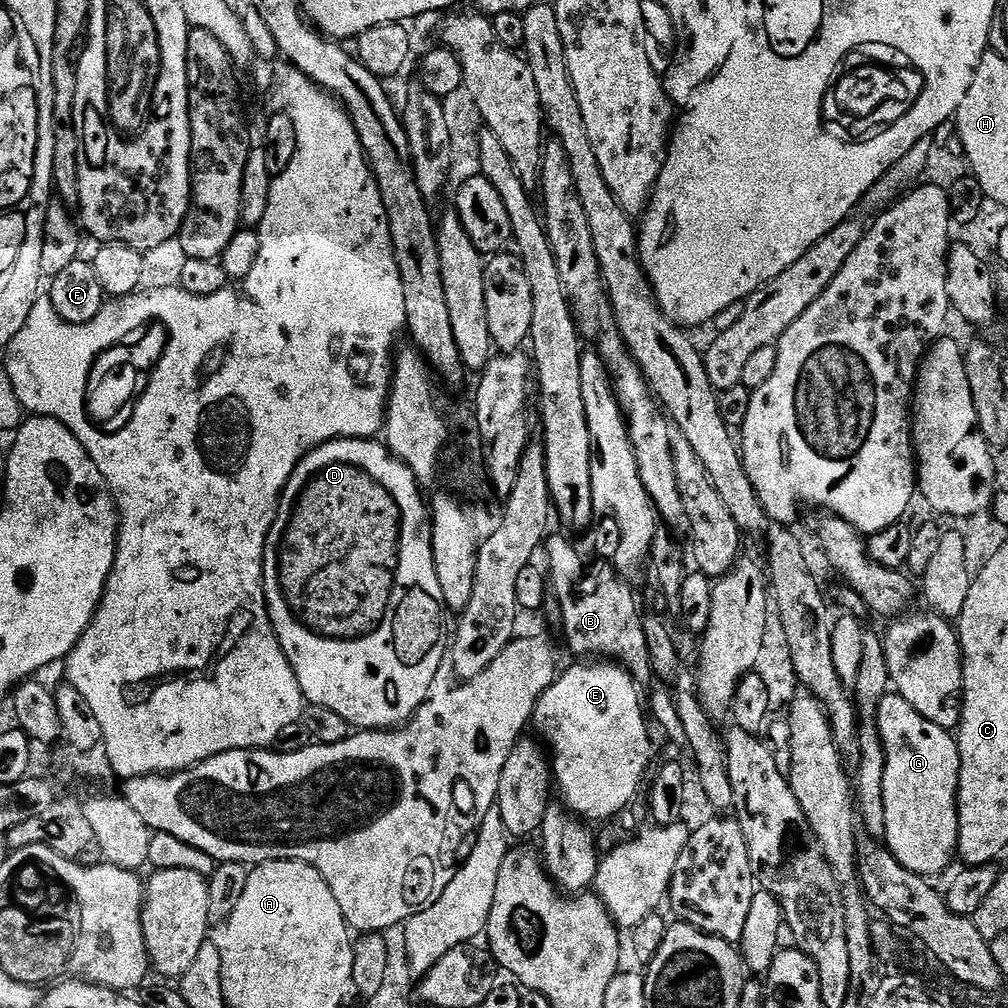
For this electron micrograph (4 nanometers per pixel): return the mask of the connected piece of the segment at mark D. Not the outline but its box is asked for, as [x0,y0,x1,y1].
[264,439,446,730]

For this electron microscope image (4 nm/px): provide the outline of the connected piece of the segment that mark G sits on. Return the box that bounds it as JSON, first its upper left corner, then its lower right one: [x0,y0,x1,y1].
[874,694,960,878]

